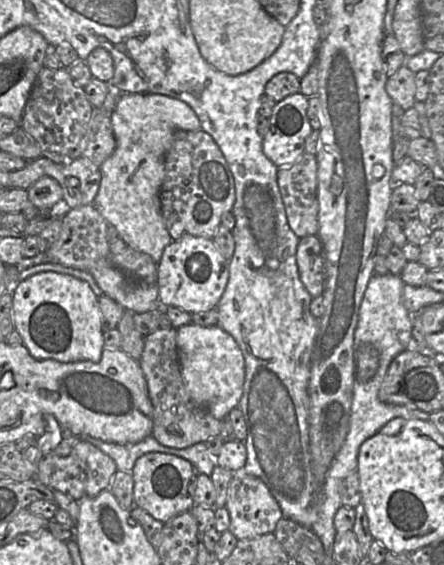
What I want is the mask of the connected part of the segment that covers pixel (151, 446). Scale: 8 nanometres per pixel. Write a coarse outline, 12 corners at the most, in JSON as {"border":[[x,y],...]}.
{"border":[[152,436],[127,445],[81,437],[107,454],[117,471],[132,473],[147,453],[169,454],[172,448]]}

